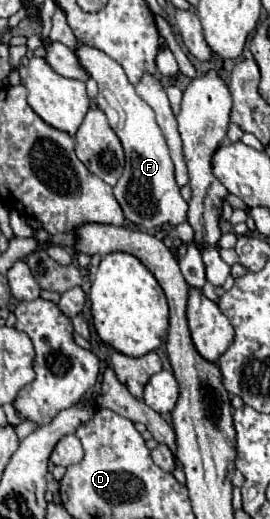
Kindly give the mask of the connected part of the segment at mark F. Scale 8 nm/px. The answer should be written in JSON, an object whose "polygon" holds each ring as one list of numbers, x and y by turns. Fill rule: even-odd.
{"polygon":[[78,40,74,54,78,58,78,64,88,72,88,76,98,82,98,106,108,116,108,122,118,134,126,152,124,174,114,186,114,196,122,206,124,216,146,230,162,228,164,224,182,224,186,220,188,204,180,196,180,186,174,180,174,164,168,154,166,138,162,136,162,130,156,124,152,108,136,94,122,66,108,54,88,46,82,40]]}

